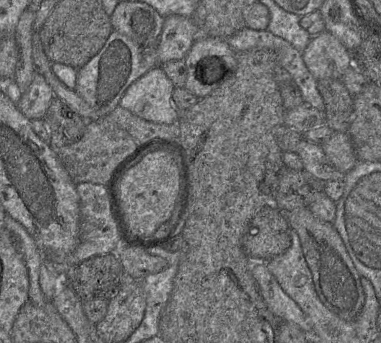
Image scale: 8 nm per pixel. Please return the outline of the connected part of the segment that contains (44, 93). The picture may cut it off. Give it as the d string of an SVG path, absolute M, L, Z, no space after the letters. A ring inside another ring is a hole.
M35 72L29 88L22 93L17 107L29 120L43 119L54 96L44 76Z

